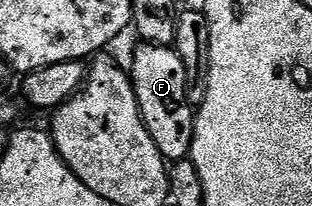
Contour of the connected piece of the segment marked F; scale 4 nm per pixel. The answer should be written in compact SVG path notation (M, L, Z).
M138 43L133 52L131 79L135 98L139 102L139 114L151 142L159 146L159 154L167 162L186 159L193 145L195 134L195 110L187 98L187 70L183 58L179 58L176 47L159 46L158 44Z

